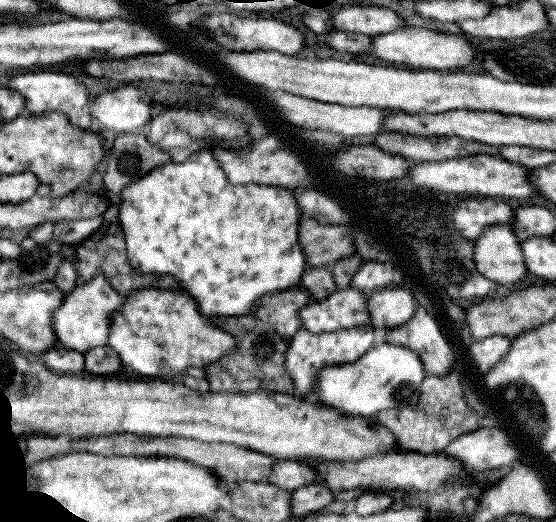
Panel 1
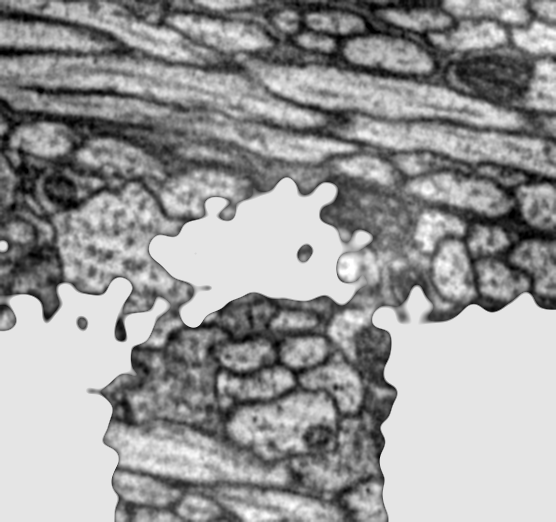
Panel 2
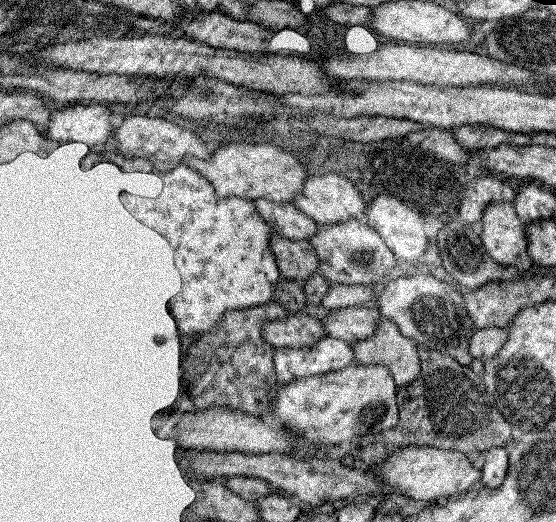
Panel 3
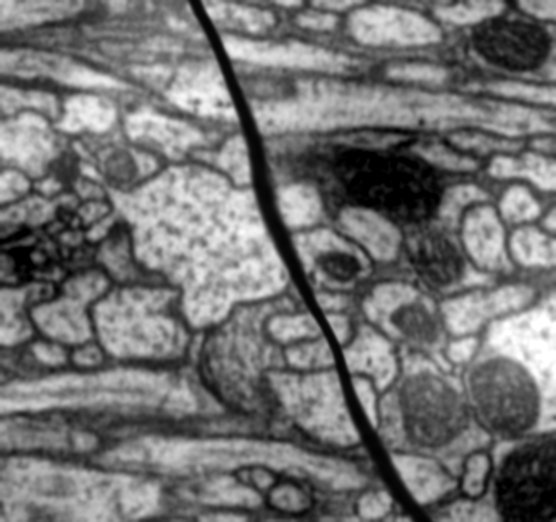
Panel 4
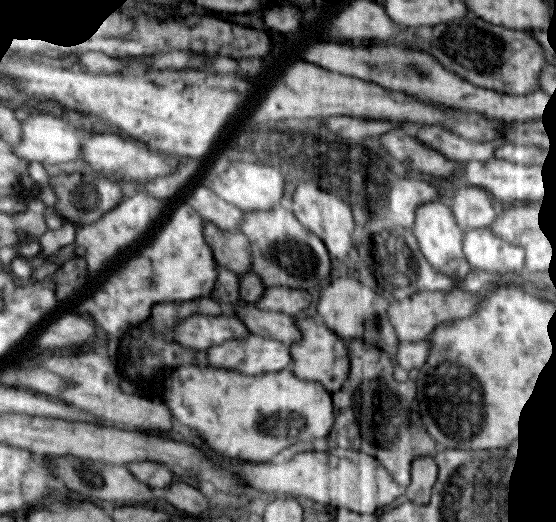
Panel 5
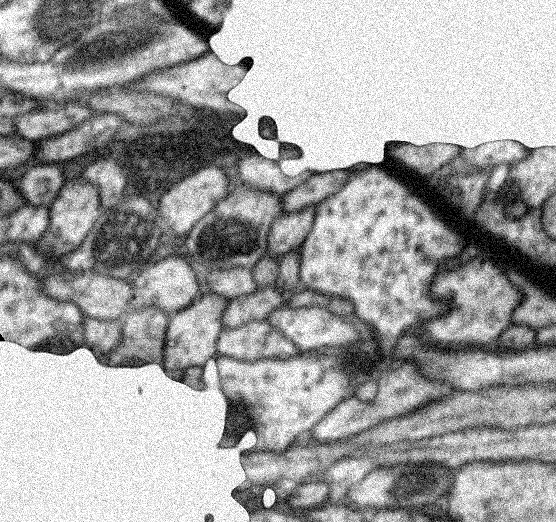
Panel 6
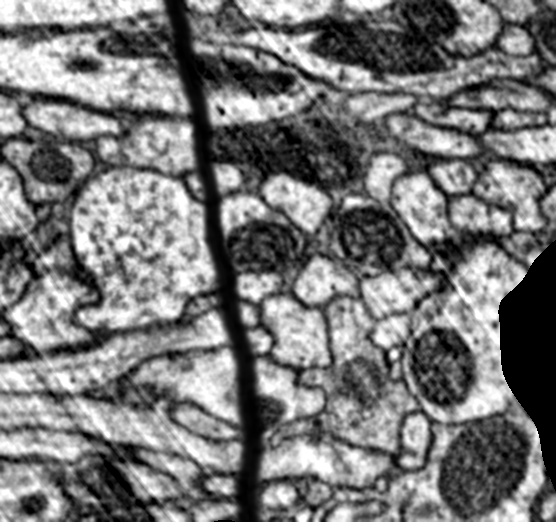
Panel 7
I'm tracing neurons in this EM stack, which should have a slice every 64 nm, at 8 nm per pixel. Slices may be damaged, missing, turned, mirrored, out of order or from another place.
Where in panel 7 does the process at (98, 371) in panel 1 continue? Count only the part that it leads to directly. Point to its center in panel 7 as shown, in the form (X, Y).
(8, 347)

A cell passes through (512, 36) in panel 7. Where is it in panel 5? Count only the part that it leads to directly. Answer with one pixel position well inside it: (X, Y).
(555, 82)

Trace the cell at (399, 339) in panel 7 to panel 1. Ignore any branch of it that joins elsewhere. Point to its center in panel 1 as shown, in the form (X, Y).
(482, 357)

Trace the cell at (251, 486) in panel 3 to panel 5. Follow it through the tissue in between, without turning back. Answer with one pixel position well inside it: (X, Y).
(153, 475)

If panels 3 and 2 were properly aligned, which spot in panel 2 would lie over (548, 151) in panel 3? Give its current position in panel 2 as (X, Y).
(497, 184)

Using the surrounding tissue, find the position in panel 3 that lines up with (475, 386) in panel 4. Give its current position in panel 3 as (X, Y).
(491, 379)

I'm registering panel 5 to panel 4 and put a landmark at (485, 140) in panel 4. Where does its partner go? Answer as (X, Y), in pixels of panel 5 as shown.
(447, 143)

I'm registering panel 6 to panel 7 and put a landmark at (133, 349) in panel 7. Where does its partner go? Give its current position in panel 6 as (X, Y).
(401, 346)

